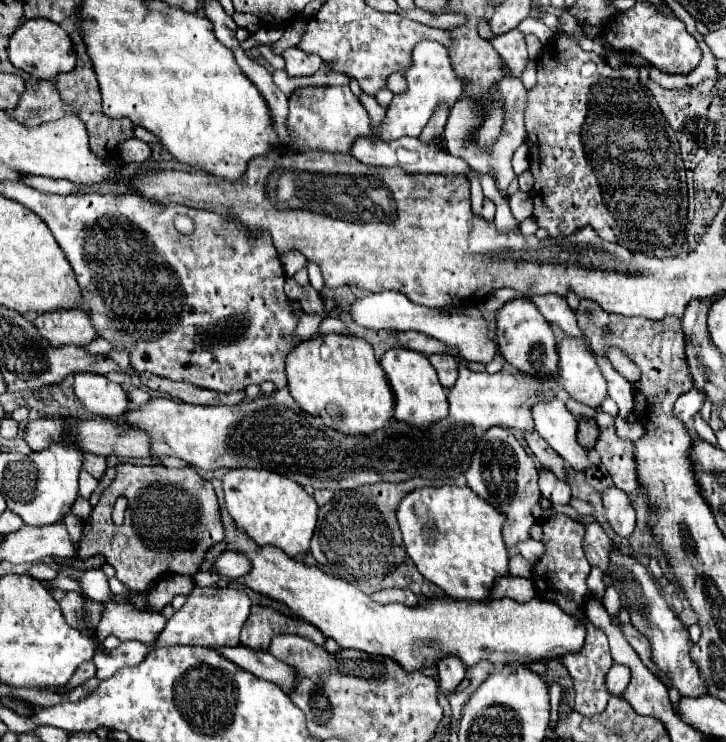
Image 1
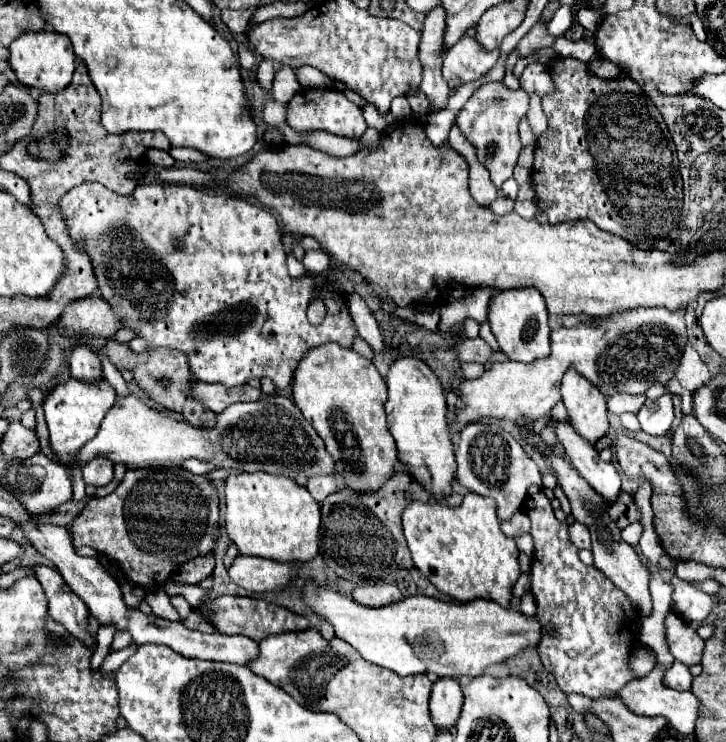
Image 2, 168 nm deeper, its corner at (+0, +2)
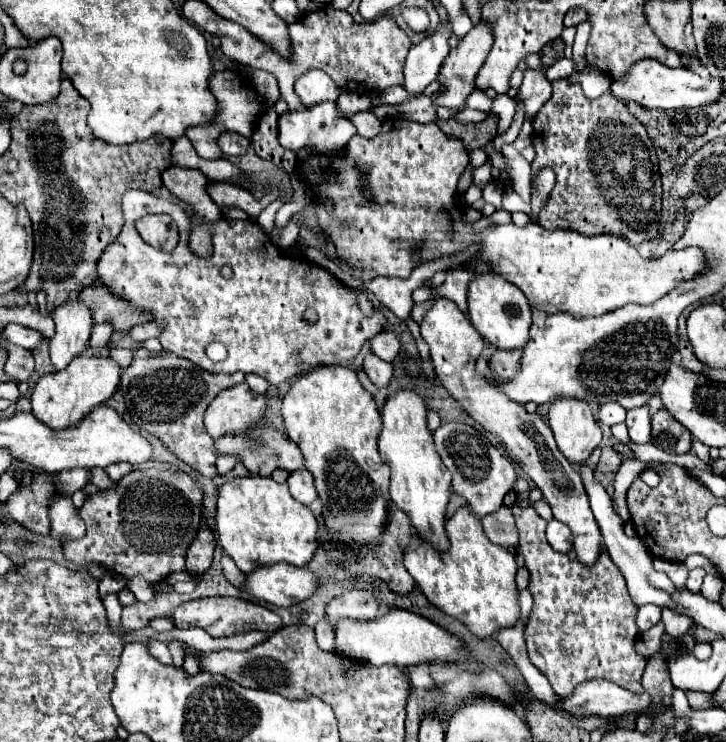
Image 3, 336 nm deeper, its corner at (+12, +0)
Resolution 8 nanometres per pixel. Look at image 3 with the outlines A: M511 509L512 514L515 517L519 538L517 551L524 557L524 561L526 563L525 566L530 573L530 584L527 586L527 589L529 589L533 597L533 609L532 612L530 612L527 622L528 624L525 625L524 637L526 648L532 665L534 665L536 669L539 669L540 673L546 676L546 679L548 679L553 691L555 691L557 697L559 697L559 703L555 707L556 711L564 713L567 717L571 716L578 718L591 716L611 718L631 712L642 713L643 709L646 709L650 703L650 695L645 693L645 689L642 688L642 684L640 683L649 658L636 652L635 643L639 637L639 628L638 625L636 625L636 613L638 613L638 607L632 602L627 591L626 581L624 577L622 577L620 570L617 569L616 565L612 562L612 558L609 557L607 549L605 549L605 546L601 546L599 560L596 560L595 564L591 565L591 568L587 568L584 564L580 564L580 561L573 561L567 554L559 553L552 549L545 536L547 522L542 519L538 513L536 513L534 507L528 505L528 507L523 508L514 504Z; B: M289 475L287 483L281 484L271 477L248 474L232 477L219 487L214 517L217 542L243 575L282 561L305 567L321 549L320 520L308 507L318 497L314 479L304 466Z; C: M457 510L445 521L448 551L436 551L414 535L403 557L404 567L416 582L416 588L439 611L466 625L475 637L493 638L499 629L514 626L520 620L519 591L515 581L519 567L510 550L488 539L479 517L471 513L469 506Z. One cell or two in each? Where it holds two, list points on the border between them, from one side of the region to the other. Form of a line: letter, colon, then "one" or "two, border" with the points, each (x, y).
A: two, border (644, 692), (632, 692), (606, 678), (596, 677), (580, 682), (569, 694), (559, 698)
B: two, border (287, 483), (289, 494), (307, 506)
C: one

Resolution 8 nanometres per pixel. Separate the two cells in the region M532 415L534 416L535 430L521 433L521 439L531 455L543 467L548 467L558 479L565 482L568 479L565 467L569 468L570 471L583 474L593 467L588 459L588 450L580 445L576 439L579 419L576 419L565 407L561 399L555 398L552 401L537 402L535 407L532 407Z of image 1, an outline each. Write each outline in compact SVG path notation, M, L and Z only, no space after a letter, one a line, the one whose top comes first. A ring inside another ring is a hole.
M555 398L552 401L537 402L532 407L532 415L534 416L535 430L540 437L546 441L546 444L552 448L555 453L564 460L566 467L573 472L585 473L593 467L588 459L588 450L584 448L576 439L576 430L578 429L578 420L565 407L561 399Z
M536 430L521 433L521 439L524 441L524 445L526 445L531 455L533 455L543 467L548 467L558 479L567 482L568 474L565 470L566 464L564 460L546 444L546 441L540 437Z

